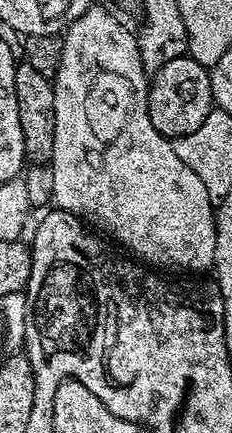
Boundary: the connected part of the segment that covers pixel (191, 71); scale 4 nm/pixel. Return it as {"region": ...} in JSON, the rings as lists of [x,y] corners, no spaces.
{"region":[[[187,54],[166,63],[151,77],[148,109],[154,130],[166,137],[185,136],[198,130],[198,126],[202,126],[202,122],[206,122],[208,115],[214,111],[209,69]]]}

